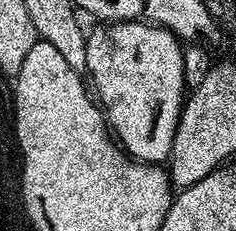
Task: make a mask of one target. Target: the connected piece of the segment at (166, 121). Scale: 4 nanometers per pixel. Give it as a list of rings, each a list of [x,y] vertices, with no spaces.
[[[106,21],[85,38],[85,74],[92,87],[94,82],[93,90],[109,130],[130,158],[140,163],[165,164],[184,102],[183,44],[163,27],[141,21]]]

